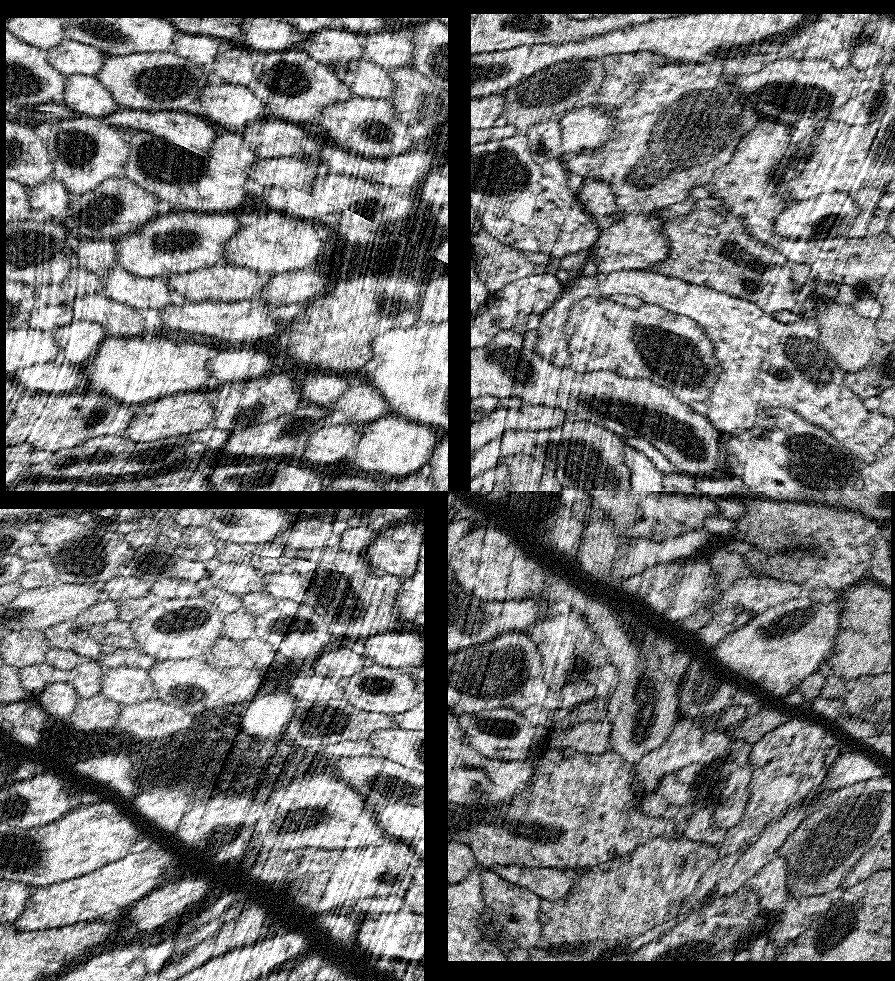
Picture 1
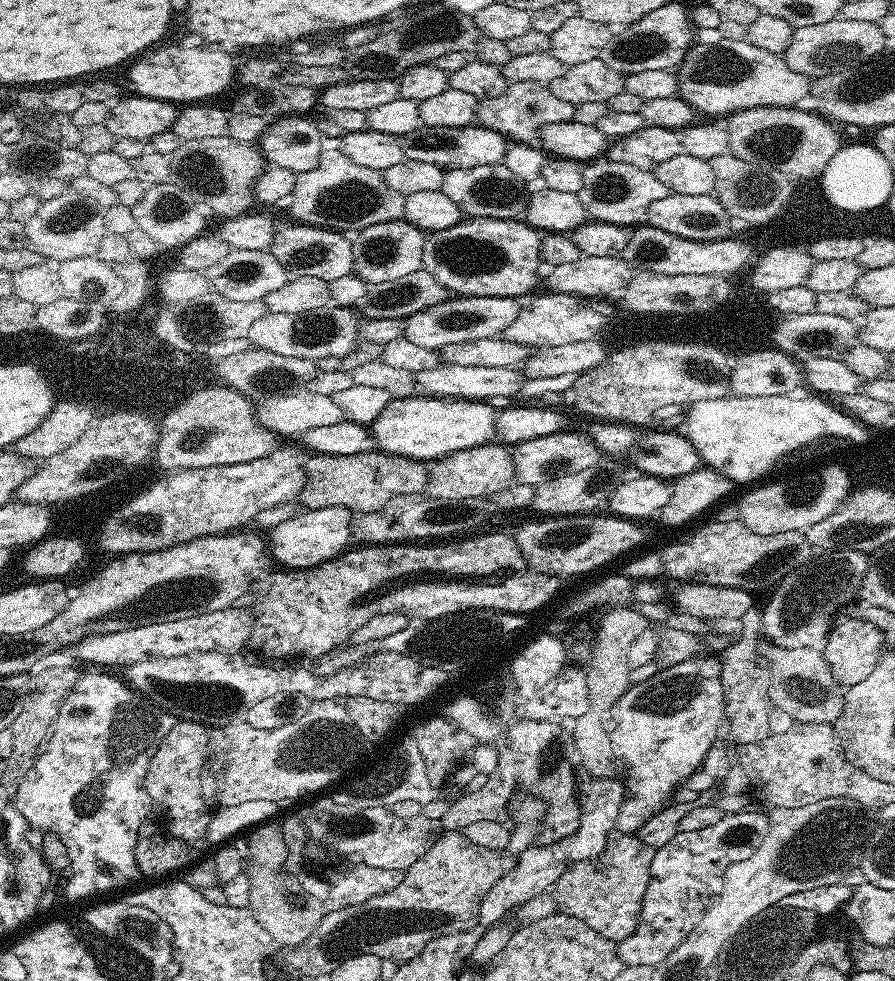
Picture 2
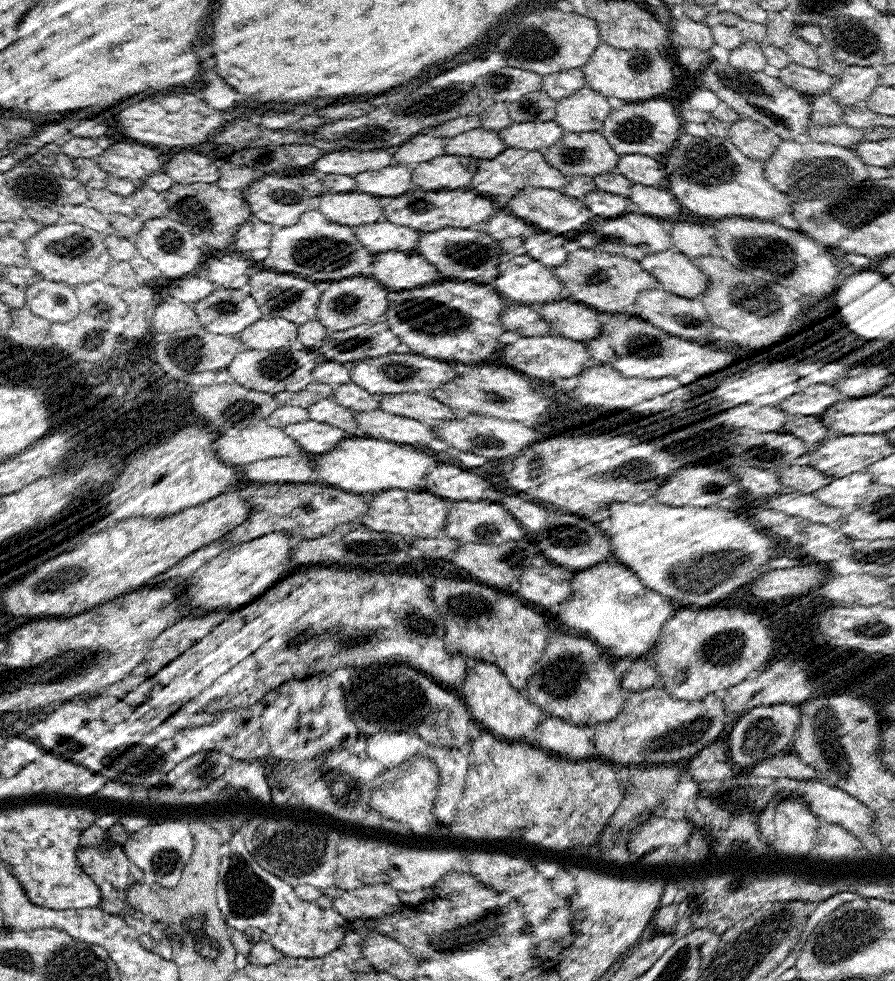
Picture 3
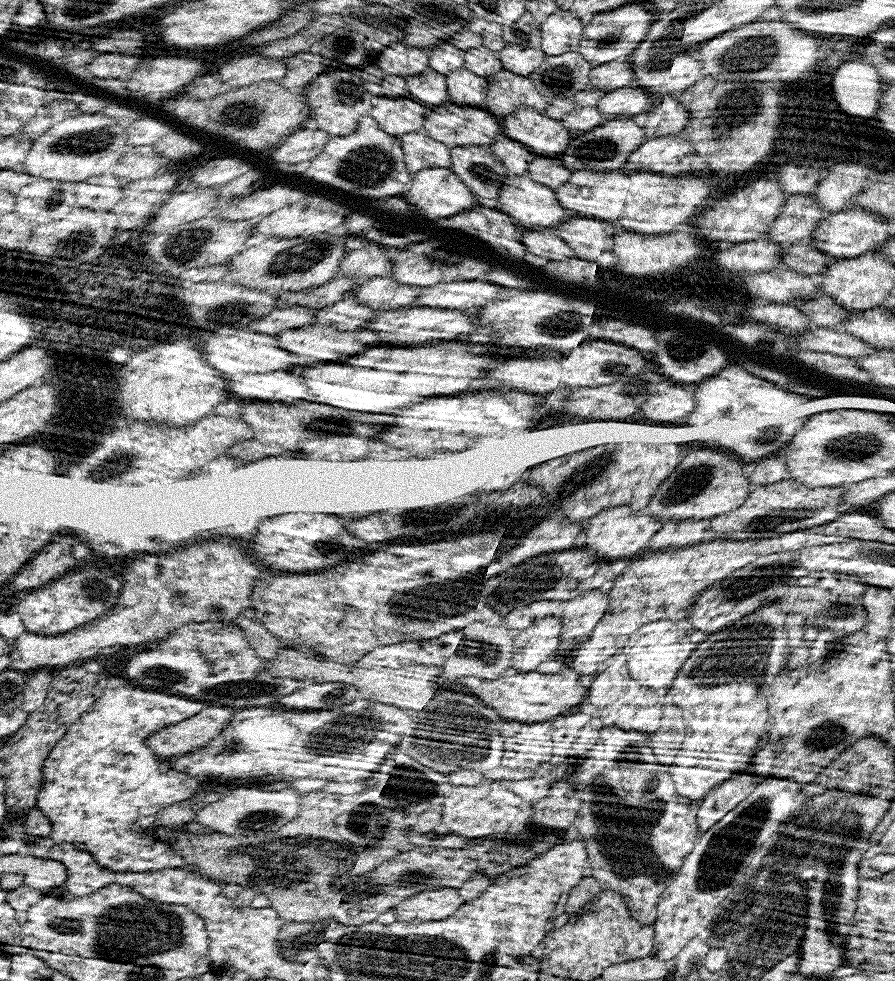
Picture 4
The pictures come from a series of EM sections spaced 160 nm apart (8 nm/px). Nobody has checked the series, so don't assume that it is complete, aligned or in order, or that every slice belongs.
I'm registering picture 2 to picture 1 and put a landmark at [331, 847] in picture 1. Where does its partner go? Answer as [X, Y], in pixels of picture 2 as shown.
[241, 461]

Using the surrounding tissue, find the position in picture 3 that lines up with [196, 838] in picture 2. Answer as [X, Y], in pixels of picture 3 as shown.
[122, 851]

